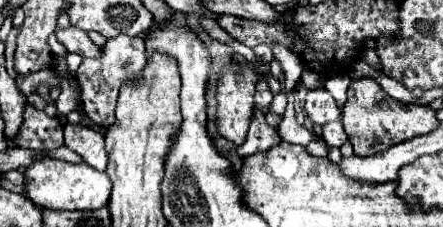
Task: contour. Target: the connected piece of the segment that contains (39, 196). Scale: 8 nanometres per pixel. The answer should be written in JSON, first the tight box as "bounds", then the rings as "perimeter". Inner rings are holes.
{"bounds":[25,159,111,211],"perimeter":[[[41,159],[25,171],[25,197],[41,209],[65,209],[65,211],[91,211],[109,203],[111,179],[87,163],[67,163],[57,159]]]}

